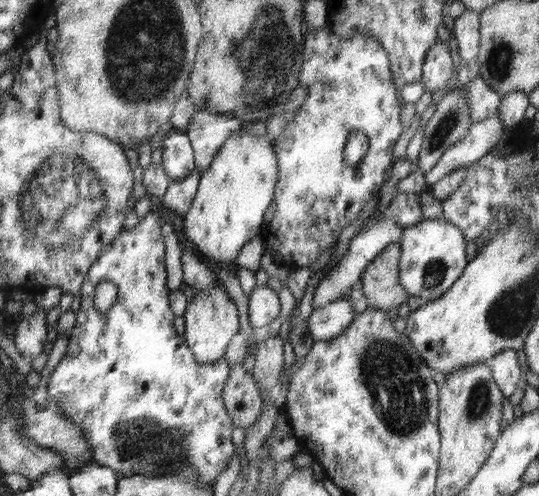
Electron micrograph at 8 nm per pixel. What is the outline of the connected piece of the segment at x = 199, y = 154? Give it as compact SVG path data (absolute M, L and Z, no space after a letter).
M207 109L193 114L186 134L192 141L196 169L201 175L211 167L229 138L238 135L244 128L245 125L231 114L213 113Z

